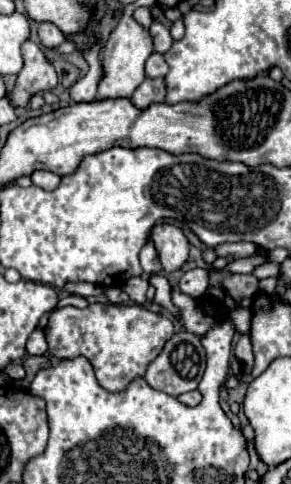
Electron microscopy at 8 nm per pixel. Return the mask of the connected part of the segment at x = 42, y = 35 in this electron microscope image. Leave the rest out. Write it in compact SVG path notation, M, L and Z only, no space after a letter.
M40 22L38 24L38 38L44 46L52 48L52 46L60 46L66 40L66 34L62 34L62 30L52 22Z

